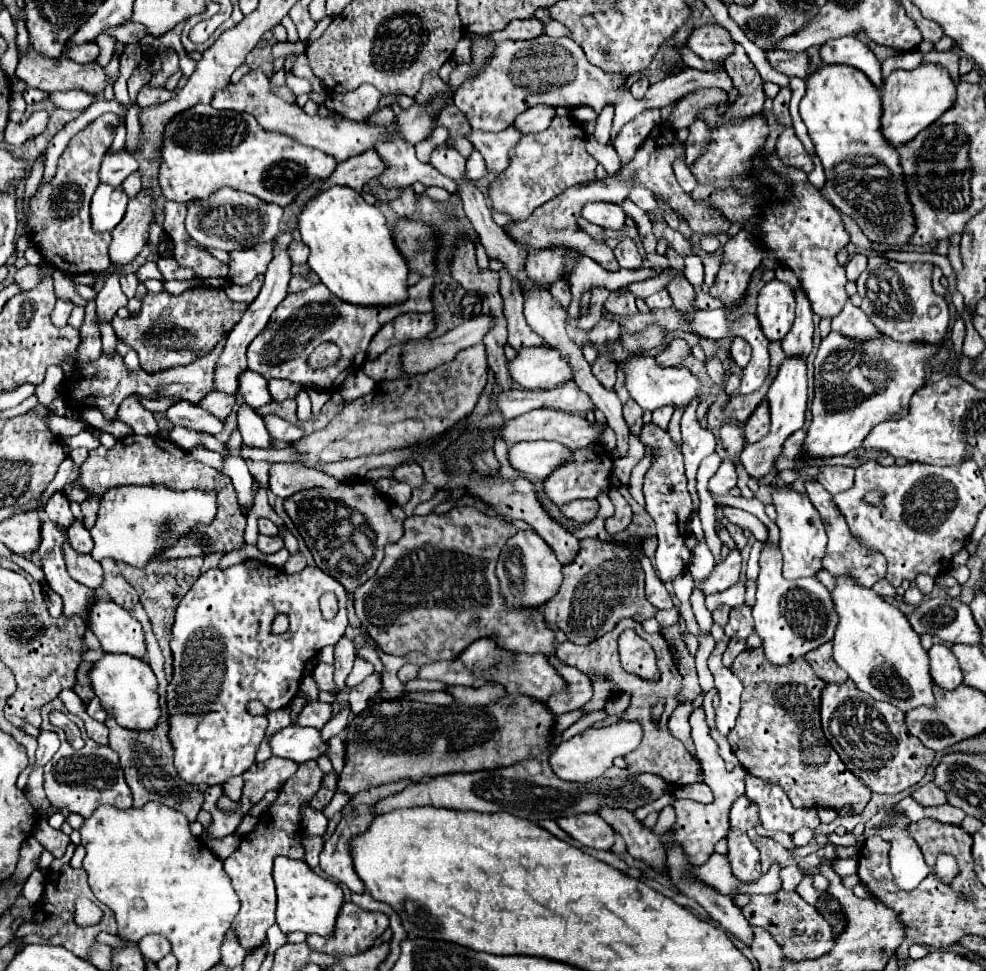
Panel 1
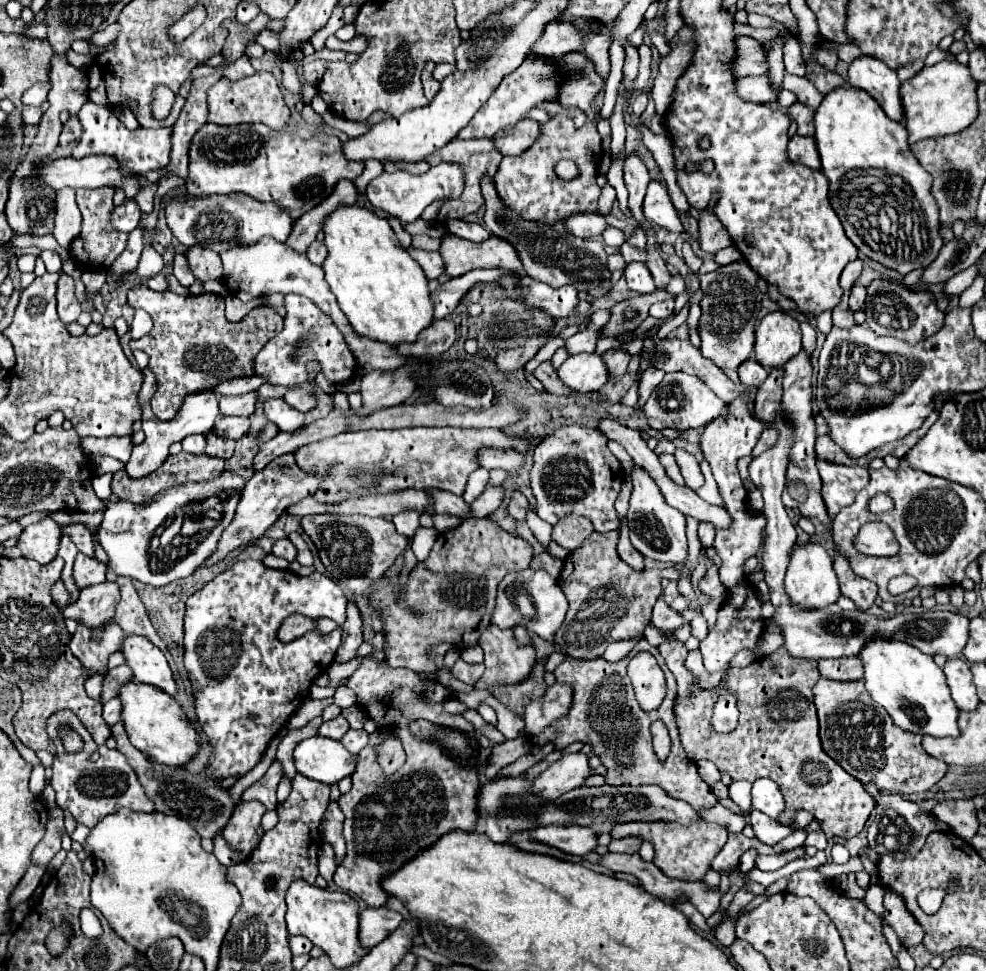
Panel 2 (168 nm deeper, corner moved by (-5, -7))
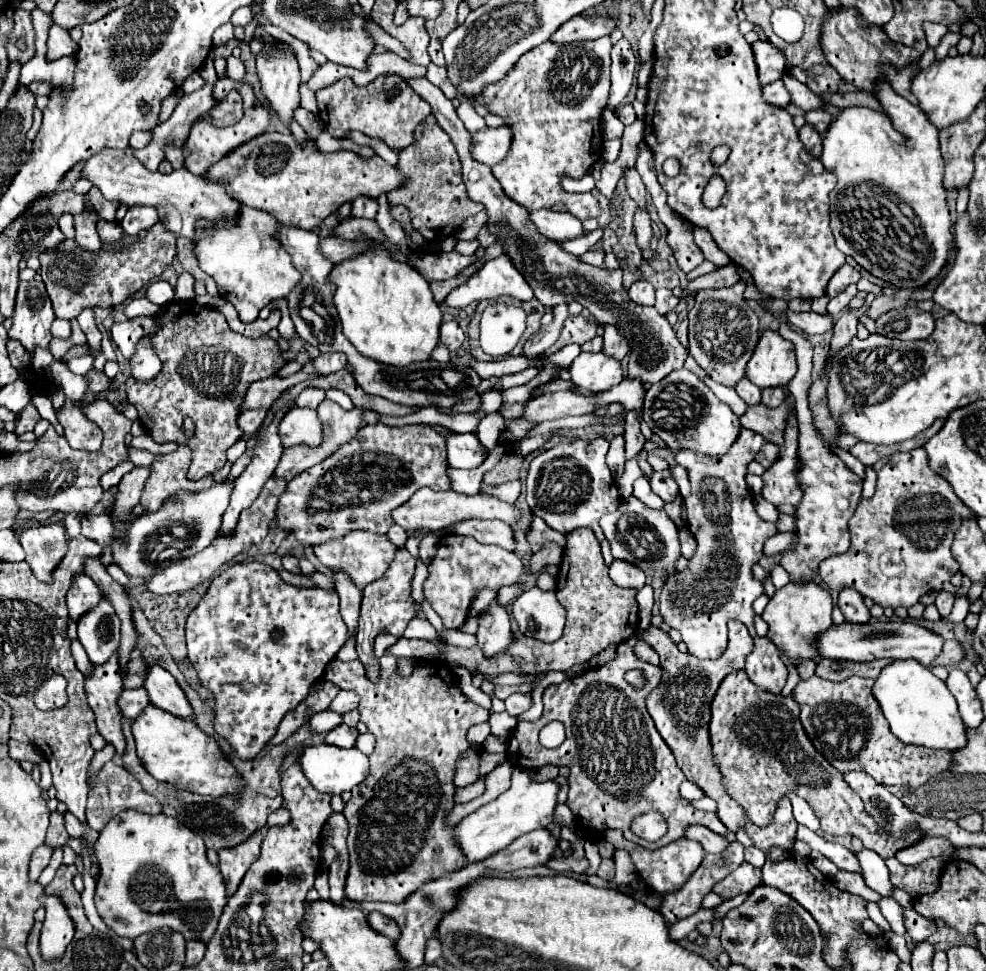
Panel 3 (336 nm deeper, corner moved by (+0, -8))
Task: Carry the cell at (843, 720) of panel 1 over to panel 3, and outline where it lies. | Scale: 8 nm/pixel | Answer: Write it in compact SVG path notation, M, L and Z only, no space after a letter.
M813 675L811 679L803 679L793 689L793 699L799 703L801 709L801 725L809 735L813 747L841 773L847 771L865 771L881 785L903 785L903 787L919 787L925 785L933 775L949 771L953 767L953 755L947 751L933 751L927 747L915 747L901 743L891 731L889 723L881 715L881 705L873 699L873 679L863 677L849 677L841 683L829 683Z

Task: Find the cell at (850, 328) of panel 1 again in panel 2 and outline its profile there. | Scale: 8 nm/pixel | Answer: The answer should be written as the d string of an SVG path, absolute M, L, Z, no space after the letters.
M844 292L840 304L832 310L832 320L834 320L834 326L838 326L838 328L856 326L854 314L850 314L850 310L846 310L846 306L848 306L848 292Z

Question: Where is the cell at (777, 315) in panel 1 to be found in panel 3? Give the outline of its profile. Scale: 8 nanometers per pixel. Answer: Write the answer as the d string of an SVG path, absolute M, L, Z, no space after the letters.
M763 331L751 361L747 363L747 379L759 389L787 387L797 373L793 343L779 333Z

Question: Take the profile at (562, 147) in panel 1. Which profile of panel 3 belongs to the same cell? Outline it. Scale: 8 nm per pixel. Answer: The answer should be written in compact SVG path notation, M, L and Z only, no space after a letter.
M609 37L565 45L547 41L521 55L505 79L481 91L481 99L477 101L485 105L489 113L499 115L513 131L513 147L509 155L493 167L493 175L505 195L527 211L549 209L555 203L563 203L569 213L581 221L597 219L601 213L591 193L565 193L561 177L581 179L601 159L593 149L595 145L603 145L601 113L611 87L609 53Z

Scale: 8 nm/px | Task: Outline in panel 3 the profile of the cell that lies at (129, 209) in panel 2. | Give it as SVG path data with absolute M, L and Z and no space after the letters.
M133 205L129 207L125 219L121 221L121 227L127 235L135 237L141 229L151 229L155 223L161 221L161 215L157 213L155 207L145 207L145 205Z

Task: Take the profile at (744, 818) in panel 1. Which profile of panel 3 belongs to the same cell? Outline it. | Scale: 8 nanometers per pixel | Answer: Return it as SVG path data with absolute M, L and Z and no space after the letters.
M731 843L721 855L705 855L699 869L689 877L689 881L677 893L663 895L659 913L663 915L665 925L671 927L679 919L697 913L703 895L707 895L717 881L721 881L741 863L743 863L743 851L735 843Z

